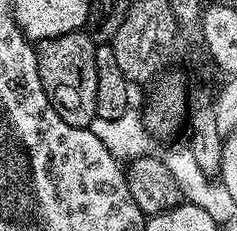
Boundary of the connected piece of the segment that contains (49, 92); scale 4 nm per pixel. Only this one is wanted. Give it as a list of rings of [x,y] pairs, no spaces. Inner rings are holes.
[[[87,30],[71,31],[62,33],[58,37],[39,40],[35,44],[36,64],[38,65],[38,77],[42,81],[42,89],[46,97],[52,103],[52,108],[71,127],[88,129],[91,122],[96,118],[96,94],[98,93],[98,69],[96,68],[96,48]]]

